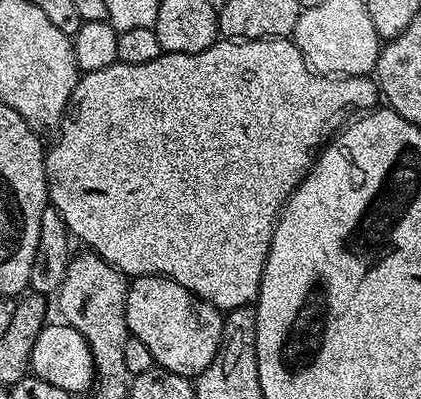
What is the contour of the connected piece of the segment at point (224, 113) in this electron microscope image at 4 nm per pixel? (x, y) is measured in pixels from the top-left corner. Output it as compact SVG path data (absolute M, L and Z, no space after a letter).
M268 37L262 41L220 39L200 53L164 53L153 59L153 63L116 63L101 71L84 73L75 85L67 112L63 114L63 124L54 138L55 146L52 149L50 146L43 158L49 205L57 210L61 219L65 219L67 232L76 242L84 241L90 252L99 254L125 275L132 278L148 275L169 277L220 311L246 309L259 296L261 275L271 250L275 223L291 192L307 178L328 138L338 134L352 115L376 108L380 97L378 84L370 76L338 78L312 71L294 40L286 37Z

